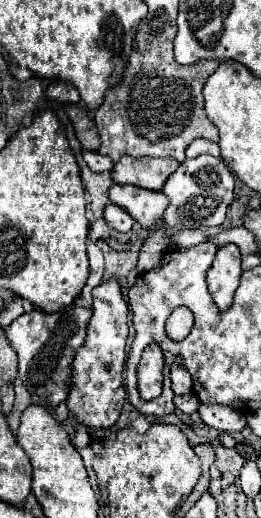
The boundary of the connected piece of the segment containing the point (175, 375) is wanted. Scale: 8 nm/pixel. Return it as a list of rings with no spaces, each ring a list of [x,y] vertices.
[[[180,359],[172,365],[170,377],[172,377],[172,391],[174,391],[174,395],[188,395],[188,393],[192,393],[190,373],[184,371],[184,367],[180,365]]]

